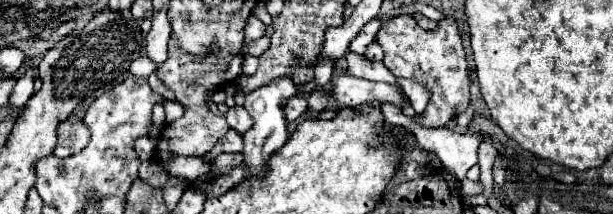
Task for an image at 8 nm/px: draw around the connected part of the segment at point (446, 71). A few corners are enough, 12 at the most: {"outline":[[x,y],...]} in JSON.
{"outline":[[411,16],[375,42],[393,76],[431,92],[415,116],[445,128],[469,106],[469,66],[455,20],[423,30]]}

